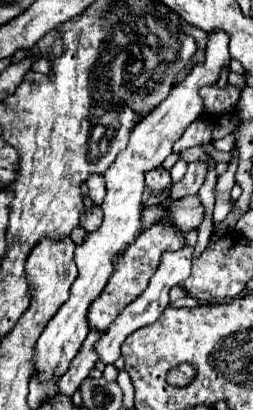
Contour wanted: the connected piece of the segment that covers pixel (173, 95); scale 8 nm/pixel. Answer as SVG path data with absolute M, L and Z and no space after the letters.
M212 30L208 34L208 42L206 42L206 50L204 50L206 60L200 64L194 64L190 68L190 72L186 74L186 78L170 90L168 98L158 108L154 108L148 116L142 118L142 122L130 134L130 142L128 142L126 150L122 150L122 154L118 154L118 158L110 164L110 170L106 170L106 174L104 174L106 196L102 202L104 220L102 220L100 228L90 232L84 238L84 242L80 246L76 246L74 260L78 266L78 278L72 284L70 298L62 304L62 308L46 324L46 328L42 330L42 334L36 342L36 348L34 348L34 374L40 382L58 380L62 374L66 374L66 370L70 368L70 362L78 356L78 350L82 348L82 342L86 340L86 334L90 332L88 320L86 320L88 306L104 290L104 286L114 270L112 266L114 266L116 256L122 250L126 250L126 246L130 242L134 242L134 238L142 232L140 214L142 214L144 172L160 166L172 154L172 146L182 136L182 130L186 130L186 126L190 126L190 122L198 120L200 114L204 112L204 102L202 102L200 90L202 90L202 86L214 86L220 78L220 72L230 68L232 58L230 58L228 44L230 44L230 36L226 32Z

